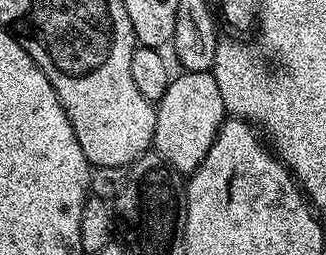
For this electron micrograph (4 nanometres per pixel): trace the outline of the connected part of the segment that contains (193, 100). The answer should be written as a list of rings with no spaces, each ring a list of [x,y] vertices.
[[[182,71],[171,78],[164,97],[156,104],[156,129],[153,150],[169,167],[179,173],[192,173],[208,157],[212,141],[216,141],[218,131],[228,118],[224,97],[216,86],[216,77],[210,71]]]

